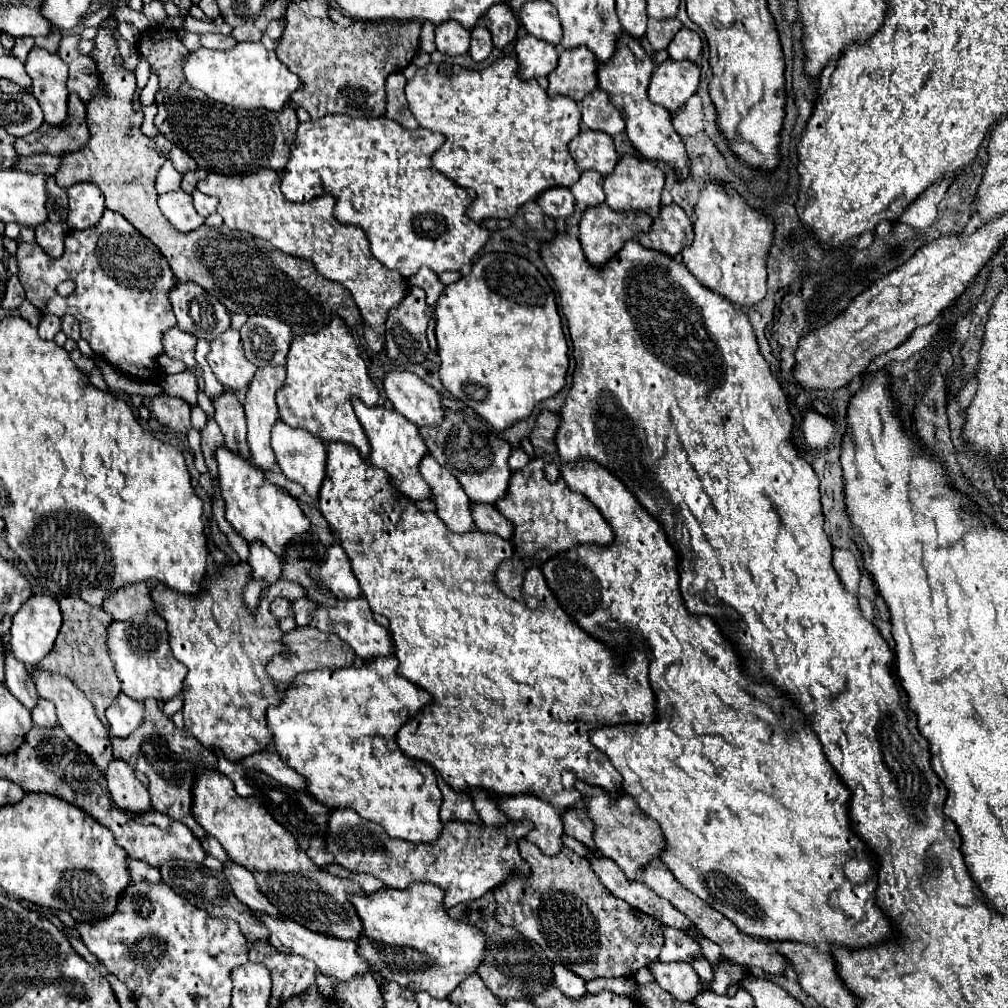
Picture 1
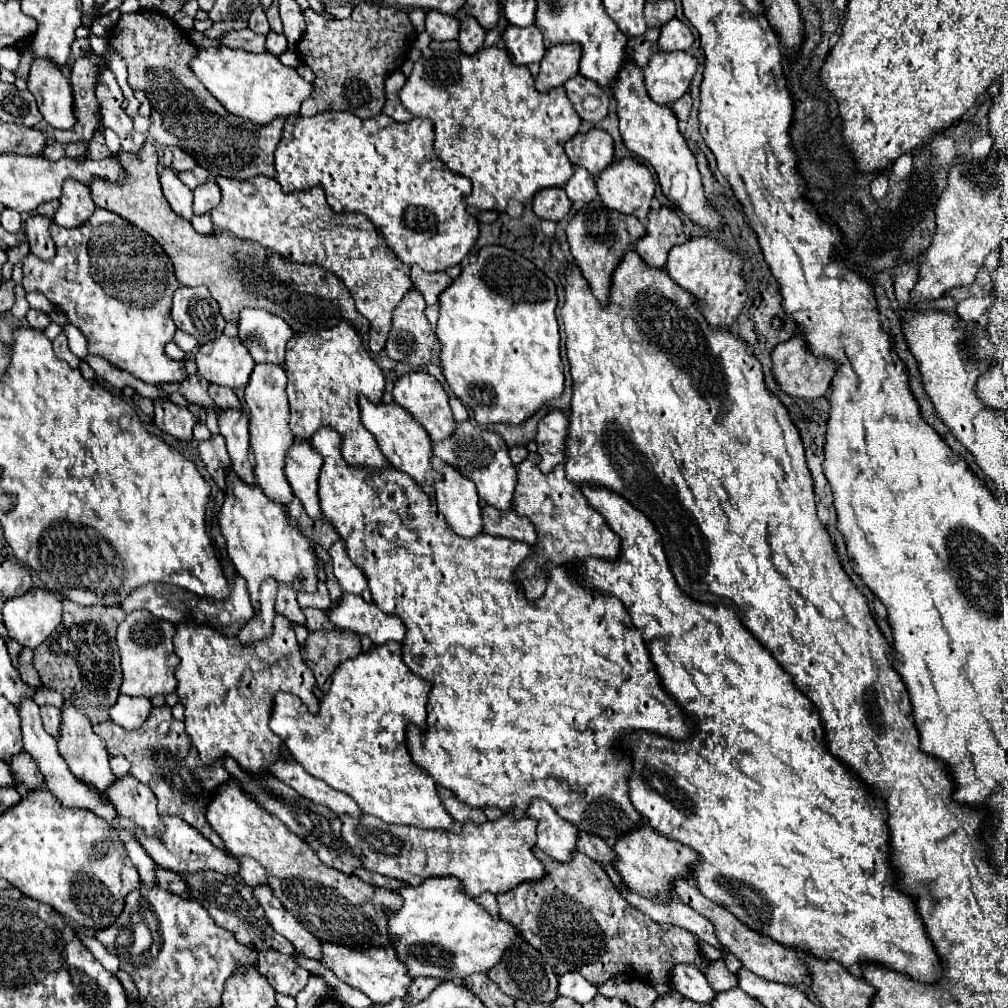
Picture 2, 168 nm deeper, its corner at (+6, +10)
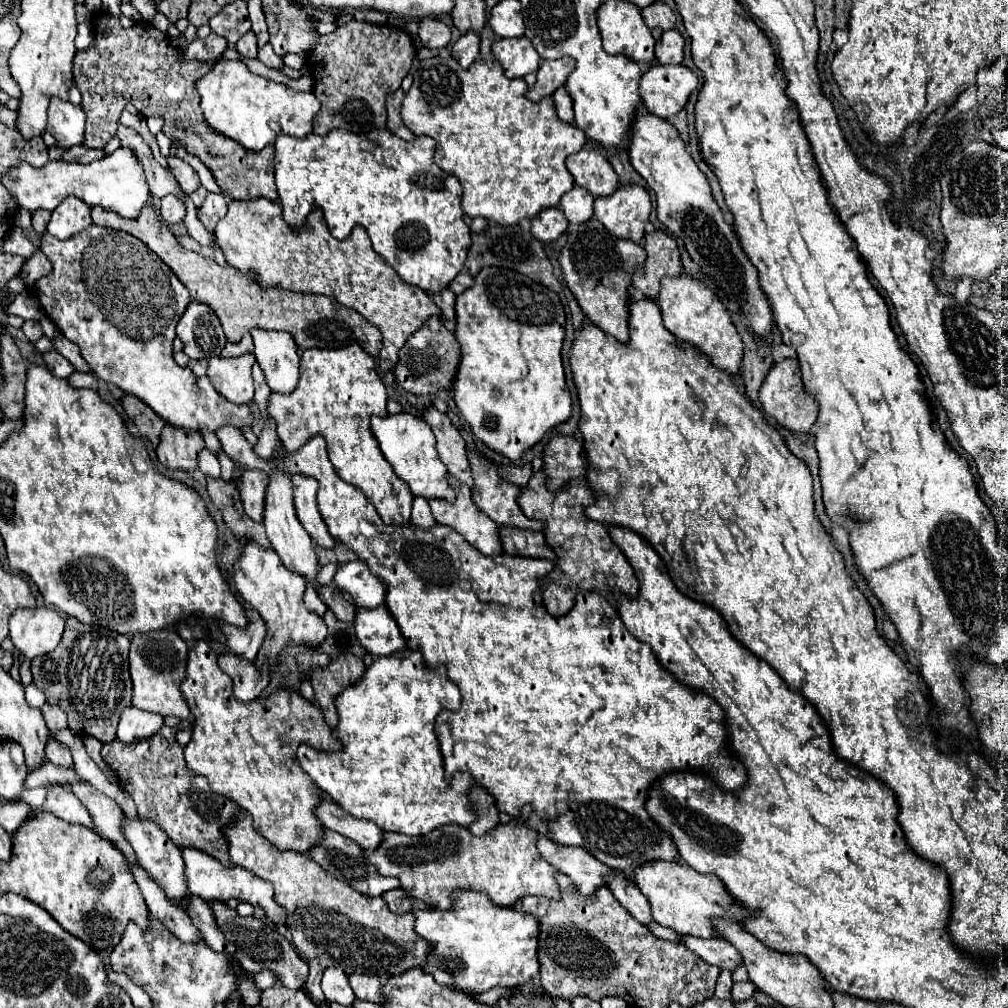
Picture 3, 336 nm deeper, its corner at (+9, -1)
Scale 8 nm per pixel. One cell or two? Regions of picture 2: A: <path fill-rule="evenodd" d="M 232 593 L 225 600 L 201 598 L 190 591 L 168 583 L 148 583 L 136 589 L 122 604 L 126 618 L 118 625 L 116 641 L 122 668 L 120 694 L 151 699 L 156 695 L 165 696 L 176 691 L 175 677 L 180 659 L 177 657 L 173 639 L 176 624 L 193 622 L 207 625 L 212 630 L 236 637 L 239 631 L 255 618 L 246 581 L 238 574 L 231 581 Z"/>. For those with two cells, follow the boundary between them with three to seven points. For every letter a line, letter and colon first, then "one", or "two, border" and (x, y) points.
A: two, border (126, 614), (133, 609), (146, 609), (155, 616), (175, 624)

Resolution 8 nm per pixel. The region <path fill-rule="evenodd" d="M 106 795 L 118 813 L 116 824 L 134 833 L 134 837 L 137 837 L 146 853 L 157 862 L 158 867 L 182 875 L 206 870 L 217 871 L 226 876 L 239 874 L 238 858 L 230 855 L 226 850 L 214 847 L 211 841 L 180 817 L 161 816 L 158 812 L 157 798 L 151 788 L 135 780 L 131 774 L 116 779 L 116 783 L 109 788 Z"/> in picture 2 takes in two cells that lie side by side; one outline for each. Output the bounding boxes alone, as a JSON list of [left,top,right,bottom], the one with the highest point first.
[[106,774,165,839],[115,816,240,876]]

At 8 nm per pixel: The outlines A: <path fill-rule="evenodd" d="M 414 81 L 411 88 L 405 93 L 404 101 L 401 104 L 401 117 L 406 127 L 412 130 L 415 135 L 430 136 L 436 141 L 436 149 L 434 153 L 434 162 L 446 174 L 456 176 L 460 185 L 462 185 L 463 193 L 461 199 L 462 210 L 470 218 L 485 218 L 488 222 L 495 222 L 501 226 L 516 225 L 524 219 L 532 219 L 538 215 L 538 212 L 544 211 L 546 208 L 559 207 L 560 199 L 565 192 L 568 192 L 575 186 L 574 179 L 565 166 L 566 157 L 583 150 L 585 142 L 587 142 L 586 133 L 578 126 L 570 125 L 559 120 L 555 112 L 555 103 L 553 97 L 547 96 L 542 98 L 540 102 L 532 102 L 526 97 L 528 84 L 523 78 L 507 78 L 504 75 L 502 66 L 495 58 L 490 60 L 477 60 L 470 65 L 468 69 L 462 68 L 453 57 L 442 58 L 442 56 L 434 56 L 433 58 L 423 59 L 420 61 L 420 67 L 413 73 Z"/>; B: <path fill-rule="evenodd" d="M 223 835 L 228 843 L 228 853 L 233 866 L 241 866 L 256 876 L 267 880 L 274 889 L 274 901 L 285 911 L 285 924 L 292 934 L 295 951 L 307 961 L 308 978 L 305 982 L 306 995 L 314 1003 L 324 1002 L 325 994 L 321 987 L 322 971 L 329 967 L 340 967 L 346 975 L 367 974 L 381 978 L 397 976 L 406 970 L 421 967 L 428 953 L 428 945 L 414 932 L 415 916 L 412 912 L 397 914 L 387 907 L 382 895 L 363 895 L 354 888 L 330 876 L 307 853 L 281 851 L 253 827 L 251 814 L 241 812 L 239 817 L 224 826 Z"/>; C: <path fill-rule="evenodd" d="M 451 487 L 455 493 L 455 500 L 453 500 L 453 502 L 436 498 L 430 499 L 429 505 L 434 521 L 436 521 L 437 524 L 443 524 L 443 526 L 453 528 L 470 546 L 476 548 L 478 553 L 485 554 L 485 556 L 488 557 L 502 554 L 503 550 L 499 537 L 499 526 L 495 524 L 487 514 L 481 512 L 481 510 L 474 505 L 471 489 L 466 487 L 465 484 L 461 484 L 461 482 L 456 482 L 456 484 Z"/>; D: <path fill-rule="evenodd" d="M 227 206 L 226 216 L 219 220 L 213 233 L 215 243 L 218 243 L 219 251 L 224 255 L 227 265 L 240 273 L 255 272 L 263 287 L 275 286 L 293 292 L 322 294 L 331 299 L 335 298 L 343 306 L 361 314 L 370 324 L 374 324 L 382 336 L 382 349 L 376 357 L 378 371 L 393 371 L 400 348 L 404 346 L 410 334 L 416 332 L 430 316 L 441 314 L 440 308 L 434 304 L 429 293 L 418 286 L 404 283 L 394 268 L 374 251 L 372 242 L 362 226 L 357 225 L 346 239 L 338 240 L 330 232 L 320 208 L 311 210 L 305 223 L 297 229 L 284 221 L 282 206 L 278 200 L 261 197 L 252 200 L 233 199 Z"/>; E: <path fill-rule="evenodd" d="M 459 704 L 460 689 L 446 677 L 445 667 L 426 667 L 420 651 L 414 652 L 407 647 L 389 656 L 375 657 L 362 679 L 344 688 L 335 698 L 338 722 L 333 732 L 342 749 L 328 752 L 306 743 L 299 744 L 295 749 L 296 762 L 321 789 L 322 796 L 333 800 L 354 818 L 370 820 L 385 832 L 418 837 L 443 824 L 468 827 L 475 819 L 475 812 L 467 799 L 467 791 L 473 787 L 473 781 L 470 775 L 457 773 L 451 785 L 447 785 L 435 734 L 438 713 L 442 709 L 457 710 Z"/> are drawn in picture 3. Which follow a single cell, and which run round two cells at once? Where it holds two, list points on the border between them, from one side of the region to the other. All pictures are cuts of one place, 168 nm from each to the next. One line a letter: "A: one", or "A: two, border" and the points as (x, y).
A: one
B: one
C: one
D: one
E: one

